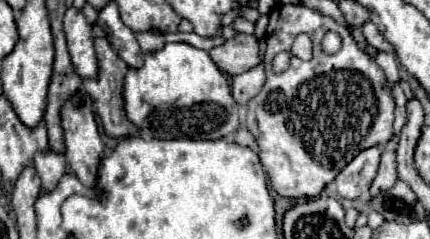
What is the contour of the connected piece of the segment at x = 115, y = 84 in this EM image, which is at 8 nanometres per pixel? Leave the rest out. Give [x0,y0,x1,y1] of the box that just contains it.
[83,38,135,138]

